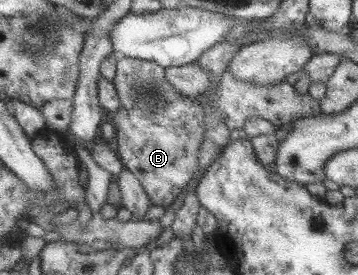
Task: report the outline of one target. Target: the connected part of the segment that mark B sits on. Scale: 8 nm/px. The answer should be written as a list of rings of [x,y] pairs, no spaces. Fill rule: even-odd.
[[[119,55],[113,84],[114,87],[116,87],[116,91],[118,91],[120,104],[115,114],[112,114],[110,117],[108,117],[108,119],[115,127],[114,139],[118,141],[118,148],[116,151],[121,158],[122,164],[124,164],[125,168],[132,172],[132,174],[134,174],[134,176],[142,183],[142,186],[148,193],[152,204],[167,208],[175,202],[177,196],[180,194],[180,192],[182,192],[182,190],[184,190],[188,182],[193,179],[197,169],[199,168],[199,154],[203,142],[205,141],[205,130],[207,129],[207,126],[205,123],[205,110],[202,108],[202,105],[199,105],[199,102],[196,99],[185,97],[184,95],[180,94],[180,92],[176,92],[176,88],[172,88],[172,84],[166,80],[164,72],[165,68],[159,64],[156,64],[155,62]],[[178,108],[182,108],[182,110],[186,110],[186,108],[188,108],[188,110],[190,110],[190,120],[186,118],[186,114],[184,114],[184,116],[180,116],[178,120],[168,120],[168,122],[166,122],[166,120],[160,120],[160,118],[166,118],[166,112],[168,112],[168,114],[172,114],[170,110],[178,110]]]

